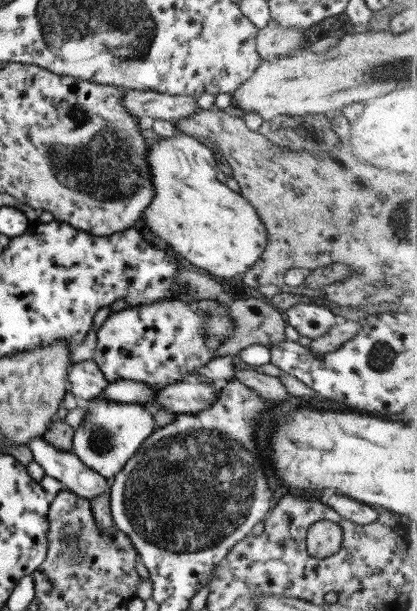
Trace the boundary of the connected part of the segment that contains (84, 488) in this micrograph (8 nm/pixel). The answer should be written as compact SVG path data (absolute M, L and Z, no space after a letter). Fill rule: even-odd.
M43 437L32 439L27 447L44 473L58 479L75 495L91 500L108 491L110 479L81 463L73 453L49 446Z

